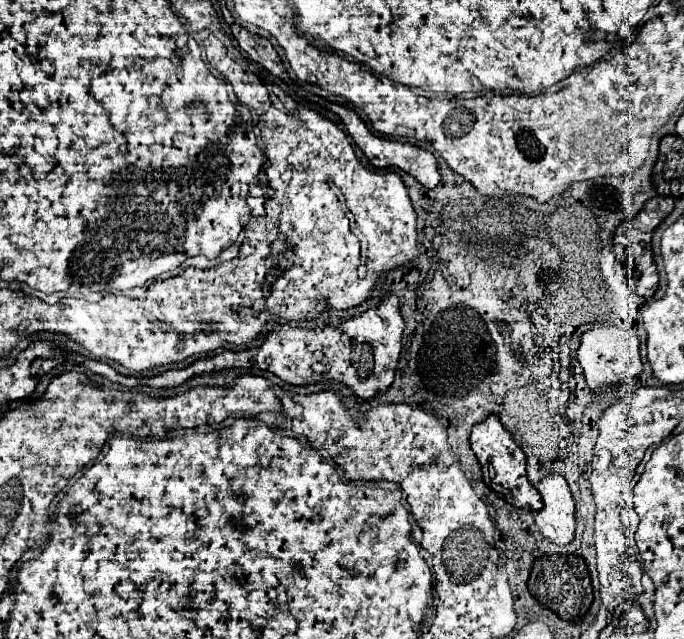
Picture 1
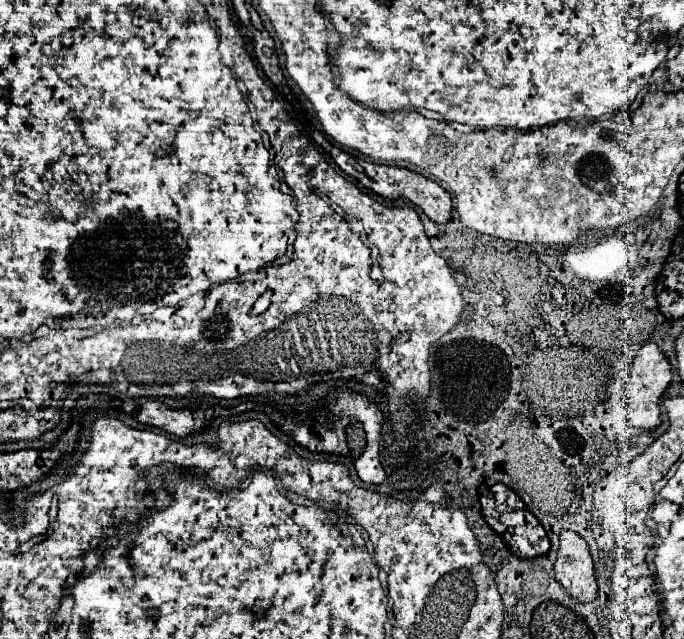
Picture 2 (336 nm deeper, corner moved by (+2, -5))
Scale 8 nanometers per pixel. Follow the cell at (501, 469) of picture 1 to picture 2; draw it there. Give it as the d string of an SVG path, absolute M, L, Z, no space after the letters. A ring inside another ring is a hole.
M482 483L478 487L480 491L480 503L482 503L482 515L490 523L490 527L502 535L502 539L508 543L508 547L518 555L518 557L536 557L544 555L550 547L550 541L546 539L546 531L540 525L540 521L534 517L534 513L524 505L524 501L518 497L516 491L512 491L508 485L498 483L490 487L488 483Z

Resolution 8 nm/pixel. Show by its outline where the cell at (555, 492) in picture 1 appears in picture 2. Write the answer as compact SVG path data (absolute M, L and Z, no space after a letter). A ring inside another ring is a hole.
M566 529L560 533L554 577L578 601L592 601L596 597L594 563L586 541L576 531Z

